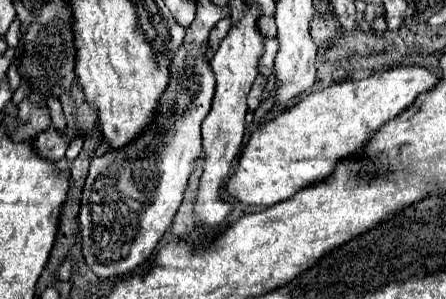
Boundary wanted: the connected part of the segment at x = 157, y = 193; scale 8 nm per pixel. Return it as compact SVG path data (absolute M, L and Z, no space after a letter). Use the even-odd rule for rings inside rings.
M182 45L172 59L170 67L170 85L160 99L160 109L156 121L128 147L122 151L104 153L90 161L90 171L82 189L82 205L80 205L80 229L82 229L82 253L86 257L88 267L102 279L122 277L132 273L140 263L144 263L158 241L170 227L180 203L182 193L186 189L188 177L192 173L192 163L200 157L200 125L208 115L214 97L214 73L210 63L204 59L206 49L196 45Z

